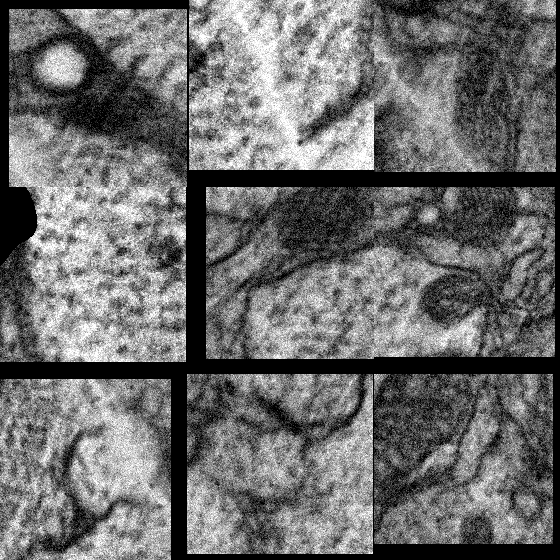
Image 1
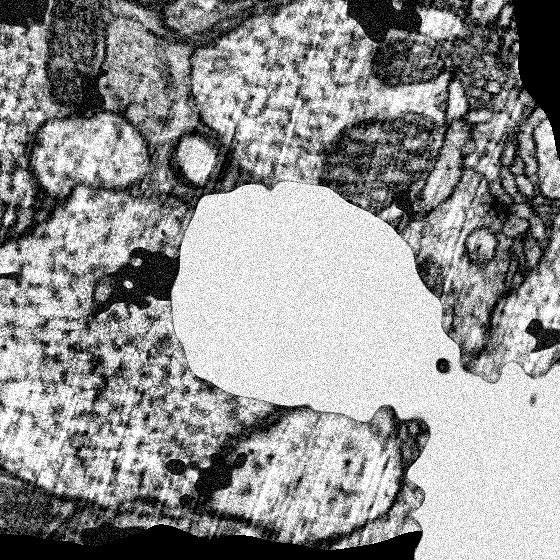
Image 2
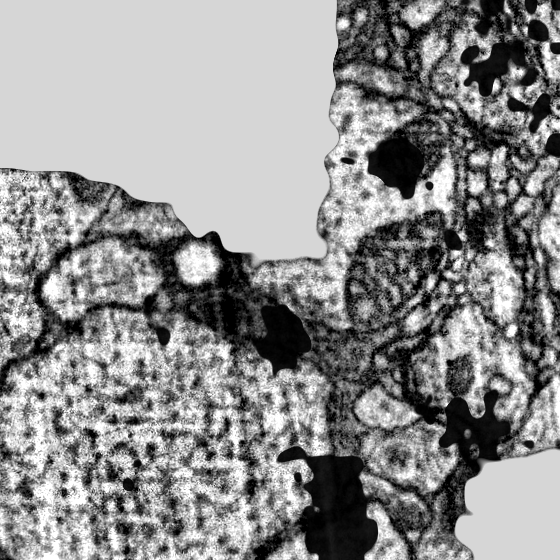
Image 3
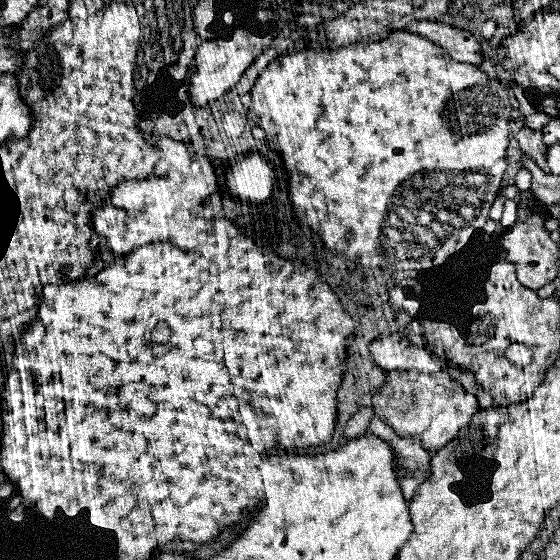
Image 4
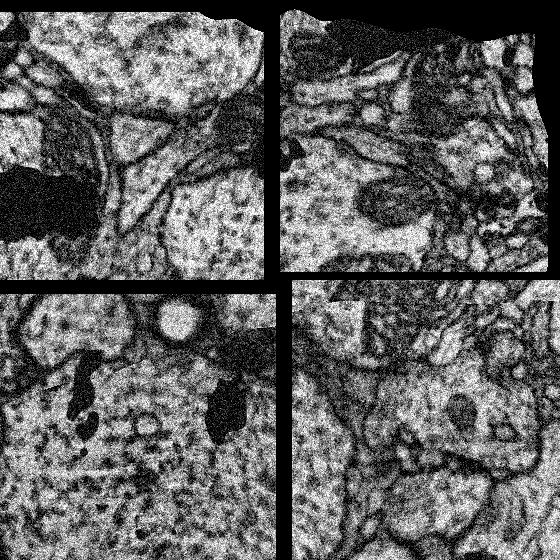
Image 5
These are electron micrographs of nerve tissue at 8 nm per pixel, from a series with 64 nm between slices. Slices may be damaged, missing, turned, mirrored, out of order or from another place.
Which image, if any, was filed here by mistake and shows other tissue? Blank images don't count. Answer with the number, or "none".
none

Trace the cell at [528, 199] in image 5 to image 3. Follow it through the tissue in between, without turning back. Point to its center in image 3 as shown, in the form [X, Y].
[559, 107]

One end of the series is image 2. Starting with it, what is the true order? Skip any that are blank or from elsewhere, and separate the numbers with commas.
2, 1, 5, 4, 3

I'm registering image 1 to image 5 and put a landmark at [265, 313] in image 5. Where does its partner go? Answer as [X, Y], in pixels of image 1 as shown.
[165, 60]

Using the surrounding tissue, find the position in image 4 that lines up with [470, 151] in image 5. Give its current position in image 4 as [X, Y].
[550, 54]

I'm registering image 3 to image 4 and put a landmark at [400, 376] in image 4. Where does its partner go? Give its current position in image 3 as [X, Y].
[390, 429]

